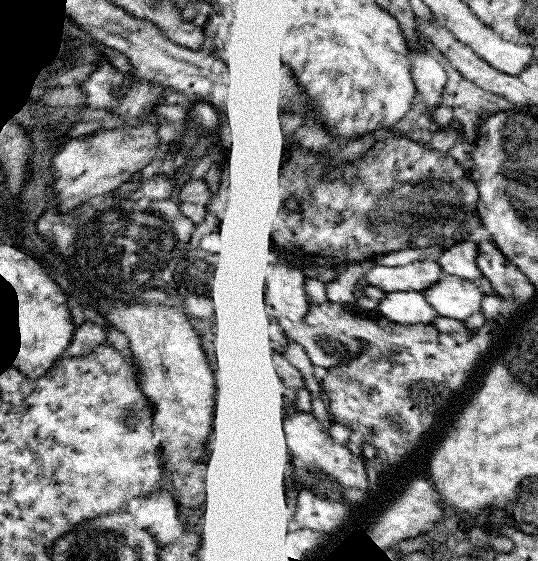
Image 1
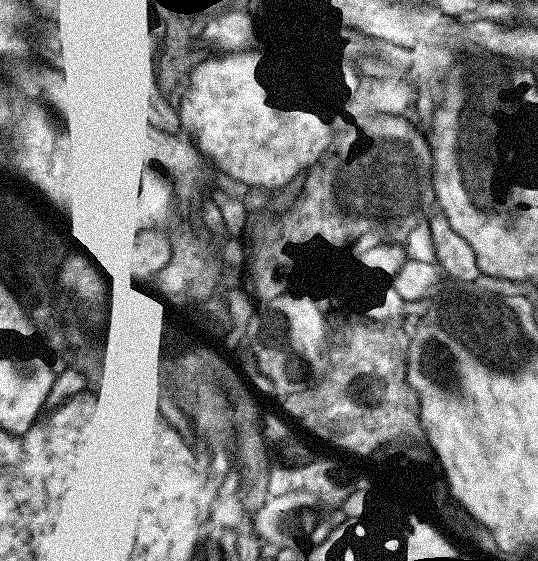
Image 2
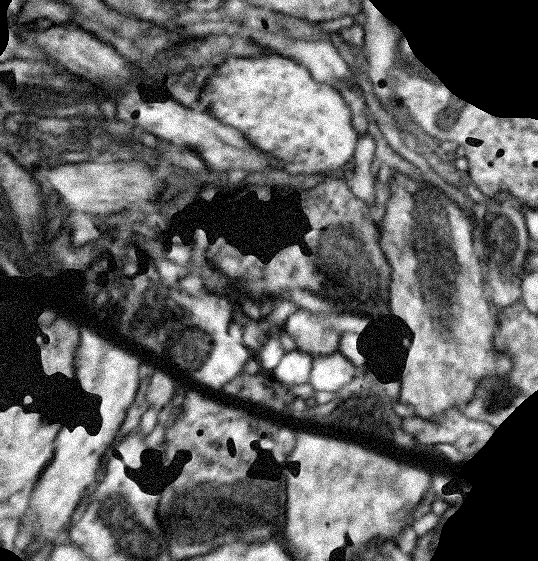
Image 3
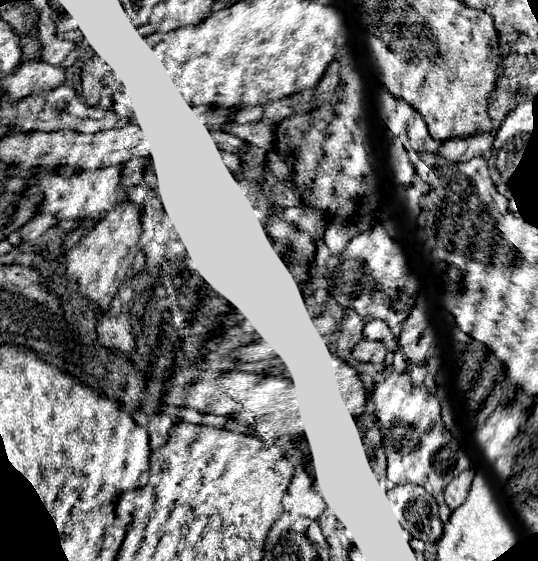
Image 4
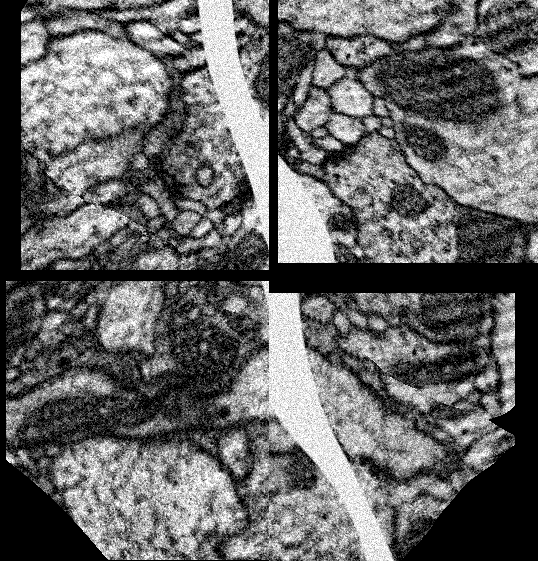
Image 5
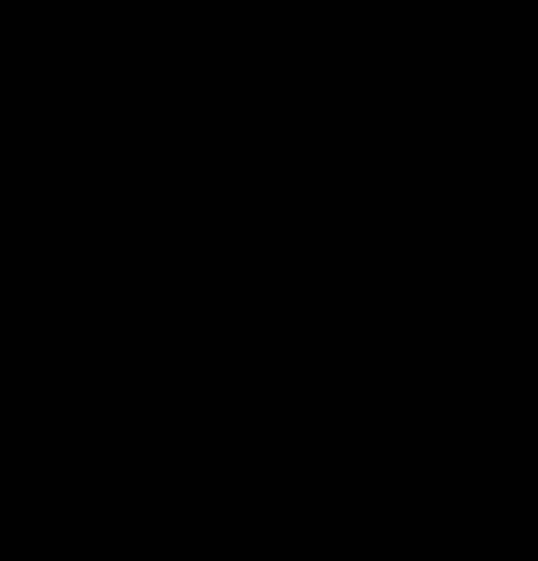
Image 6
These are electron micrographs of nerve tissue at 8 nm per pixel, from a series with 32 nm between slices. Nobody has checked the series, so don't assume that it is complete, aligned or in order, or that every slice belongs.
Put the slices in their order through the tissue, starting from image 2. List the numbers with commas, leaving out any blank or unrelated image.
2, 4, 1, 5, 3

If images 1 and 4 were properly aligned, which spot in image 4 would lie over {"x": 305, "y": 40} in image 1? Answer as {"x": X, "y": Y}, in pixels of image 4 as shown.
{"x": 202, "y": 81}

